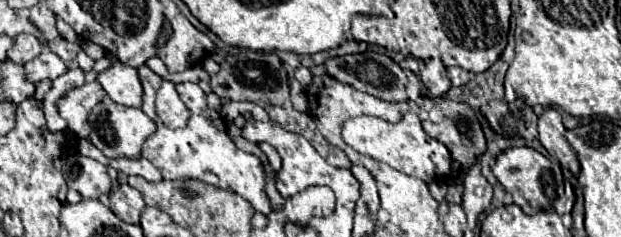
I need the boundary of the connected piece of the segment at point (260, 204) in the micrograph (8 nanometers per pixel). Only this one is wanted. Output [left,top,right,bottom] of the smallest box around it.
[139,67,271,215]

